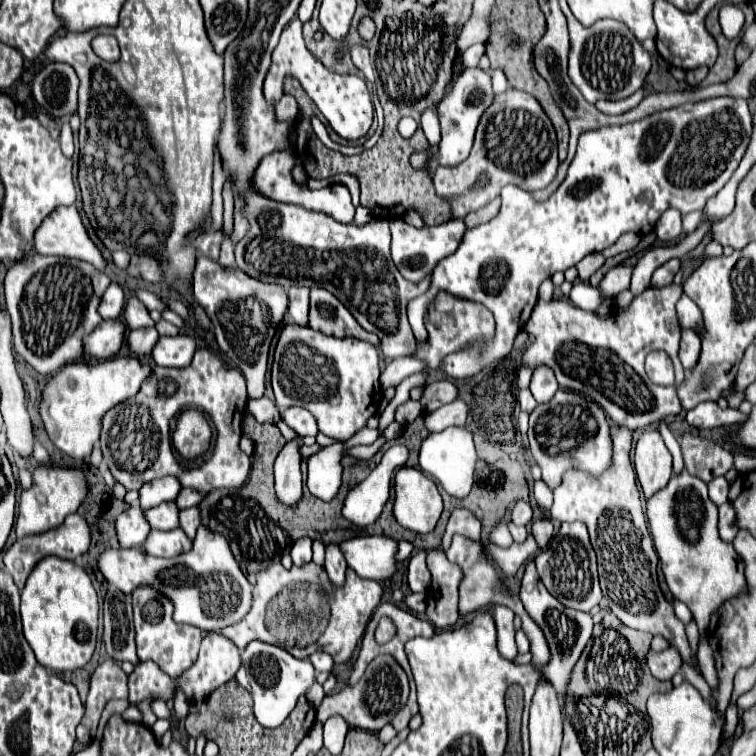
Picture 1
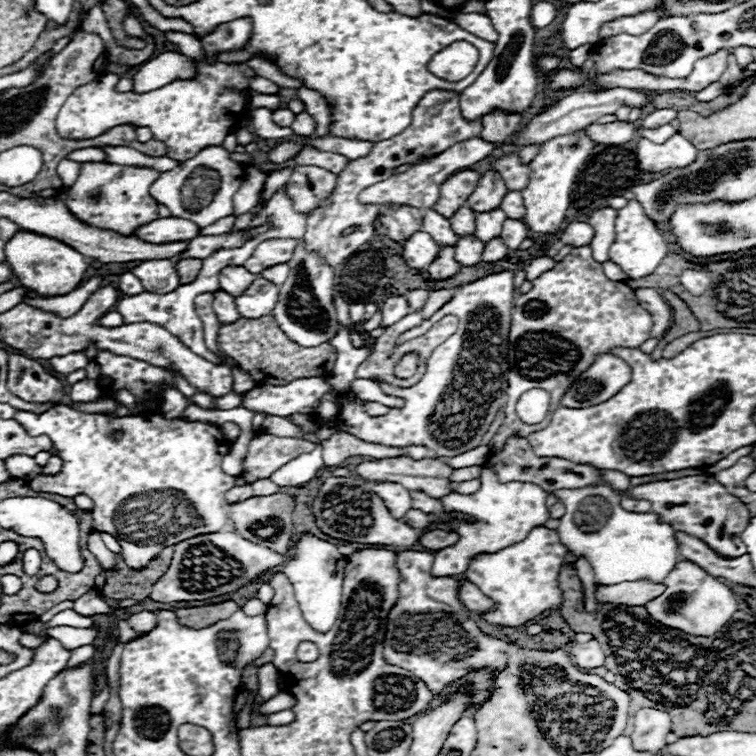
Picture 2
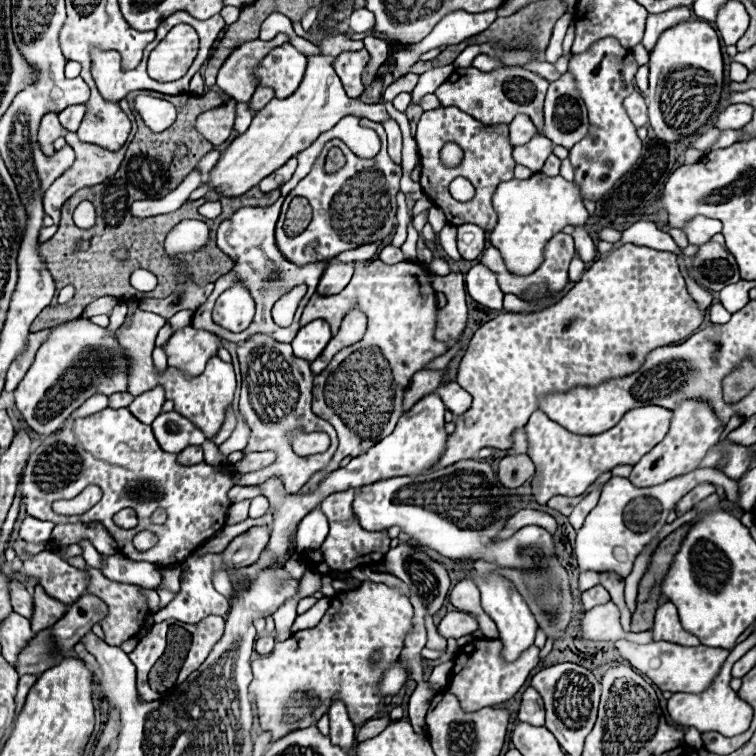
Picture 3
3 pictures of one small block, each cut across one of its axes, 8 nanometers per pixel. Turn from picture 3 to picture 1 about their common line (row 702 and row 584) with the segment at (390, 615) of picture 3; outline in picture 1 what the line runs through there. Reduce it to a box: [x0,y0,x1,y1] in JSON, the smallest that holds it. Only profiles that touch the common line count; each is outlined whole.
[222,562,382,664]

